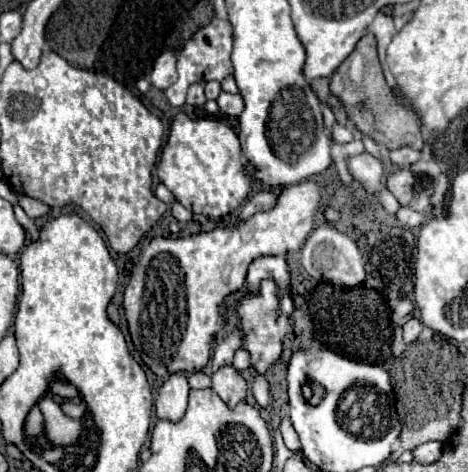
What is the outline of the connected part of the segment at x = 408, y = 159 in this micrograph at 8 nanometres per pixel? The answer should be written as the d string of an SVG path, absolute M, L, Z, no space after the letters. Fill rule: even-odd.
M398 148L398 150L392 150L392 152L390 152L390 160L392 160L392 164L396 164L398 168L408 166L408 164L414 164L418 158L420 158L420 152L416 152L416 150L412 150L412 148Z

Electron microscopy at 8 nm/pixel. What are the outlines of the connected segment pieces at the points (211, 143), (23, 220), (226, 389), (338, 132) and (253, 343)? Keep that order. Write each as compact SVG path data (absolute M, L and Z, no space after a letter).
M178 112L170 124L168 142L162 148L156 174L184 208L212 220L232 214L250 192L250 176L242 166L238 136L230 126L215 117L190 120L184 112Z
M13 205L13 210L18 222L27 232L30 232L30 238L36 238L36 236L38 236L38 228L34 226L34 222L30 220L29 216L23 211L21 206Z
M224 366L212 374L212 390L230 406L236 408L246 398L246 382L244 378L232 368Z
M334 124L334 128L332 128L332 138L334 138L338 144L348 144L348 142L354 140L352 132L350 132L348 128L340 126L340 124Z
M262 280L258 290L244 292L238 300L236 314L240 316L242 348L250 352L250 366L258 374L266 374L280 360L284 338L292 334L292 318L284 316L280 310L280 296L278 296L276 280Z

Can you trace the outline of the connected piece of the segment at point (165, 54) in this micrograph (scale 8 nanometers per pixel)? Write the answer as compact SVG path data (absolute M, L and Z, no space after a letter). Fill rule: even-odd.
M164 48L152 66L152 84L160 90L166 90L176 80L176 52Z

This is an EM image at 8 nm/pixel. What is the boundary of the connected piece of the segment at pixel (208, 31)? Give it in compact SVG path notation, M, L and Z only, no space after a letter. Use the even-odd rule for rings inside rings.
M210 20L206 26L198 28L190 40L184 42L180 54L178 54L178 80L166 90L166 96L172 106L182 106L186 102L186 90L194 82L208 82L208 80L224 80L228 74L232 74L232 24L228 20Z

